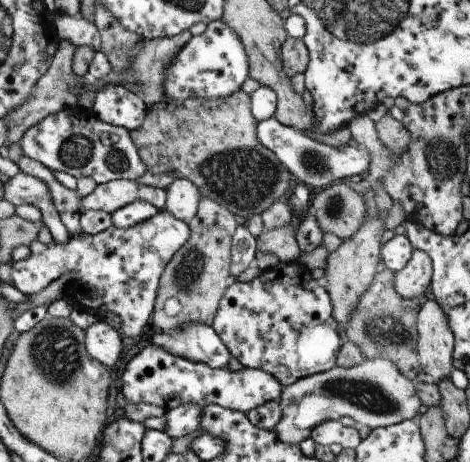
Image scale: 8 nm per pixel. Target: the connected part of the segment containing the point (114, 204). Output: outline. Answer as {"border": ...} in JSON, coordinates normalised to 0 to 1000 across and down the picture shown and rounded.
{"border":[[[236,390],[209,398],[198,418],[177,426],[174,452],[219,455],[238,463],[287,433],[315,435],[336,455],[347,455],[353,442],[353,411],[306,403],[289,390]]]}

